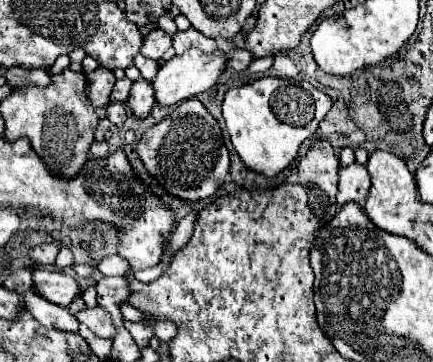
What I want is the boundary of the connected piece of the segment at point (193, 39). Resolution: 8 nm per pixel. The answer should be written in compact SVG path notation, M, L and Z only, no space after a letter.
M190 28L190 30L186 30L186 32L178 32L178 34L172 38L172 42L174 42L176 54L184 54L188 48L198 48L198 50L202 50L204 54L212 54L212 52L216 50L216 42L210 40L210 38L206 38L204 34L200 34L200 32L194 30L194 28Z

